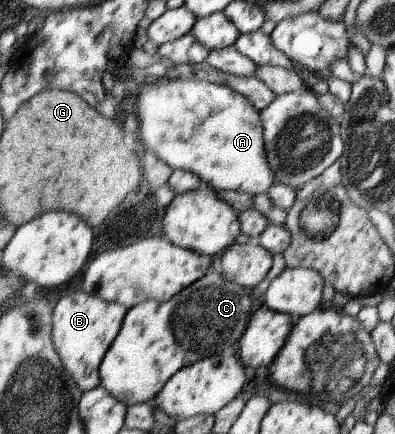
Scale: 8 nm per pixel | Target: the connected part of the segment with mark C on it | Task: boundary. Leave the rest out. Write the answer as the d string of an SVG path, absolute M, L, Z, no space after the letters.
M210 269L199 281L185 287L170 300L163 303L147 300L129 308L117 337L99 365L100 385L115 399L128 406L152 402L165 383L182 367L193 365L212 355L230 352L233 345L240 341L252 315L251 301L253 299L247 293L254 297L253 292L234 281L226 280Z

